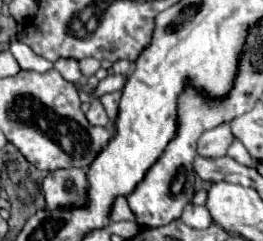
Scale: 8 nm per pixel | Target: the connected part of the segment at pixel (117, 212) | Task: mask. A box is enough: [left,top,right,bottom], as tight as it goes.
[110,196,136,222]

